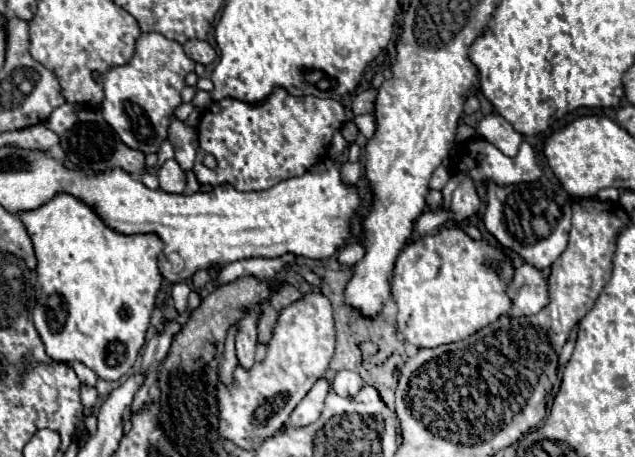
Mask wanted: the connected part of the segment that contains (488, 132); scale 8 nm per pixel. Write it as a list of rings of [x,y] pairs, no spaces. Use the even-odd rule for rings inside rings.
[[[495,113],[481,119],[475,133],[477,137],[493,143],[507,157],[515,157],[523,141],[523,135],[519,135],[501,115],[495,115]]]

